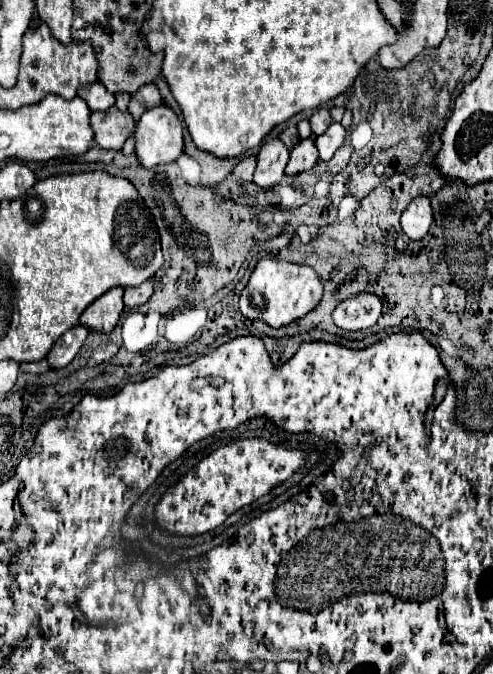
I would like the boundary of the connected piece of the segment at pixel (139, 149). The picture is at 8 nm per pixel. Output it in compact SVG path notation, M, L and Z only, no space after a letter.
M159 104L139 118L135 154L143 168L175 162L183 154L183 124L171 108Z

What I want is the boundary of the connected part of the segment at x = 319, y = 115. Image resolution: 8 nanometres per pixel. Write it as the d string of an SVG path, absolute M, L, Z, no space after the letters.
M317 110L317 112L309 118L309 122L311 122L311 130L313 130L315 134L323 134L323 132L329 128L329 124L331 124L329 110Z

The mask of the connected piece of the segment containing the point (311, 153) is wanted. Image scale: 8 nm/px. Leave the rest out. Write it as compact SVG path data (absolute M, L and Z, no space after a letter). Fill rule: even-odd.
M311 138L301 140L301 142L291 150L291 158L289 158L289 162L287 162L285 172L287 172L287 176L305 172L305 170L309 170L317 160L319 160L319 154L317 154L317 148L315 148L313 140L311 140Z

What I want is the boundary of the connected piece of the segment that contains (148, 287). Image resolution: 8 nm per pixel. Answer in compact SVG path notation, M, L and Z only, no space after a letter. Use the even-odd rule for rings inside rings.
M147 280L143 284L139 284L137 288L125 288L125 308L135 308L135 306L141 306L145 304L153 294L153 282Z

